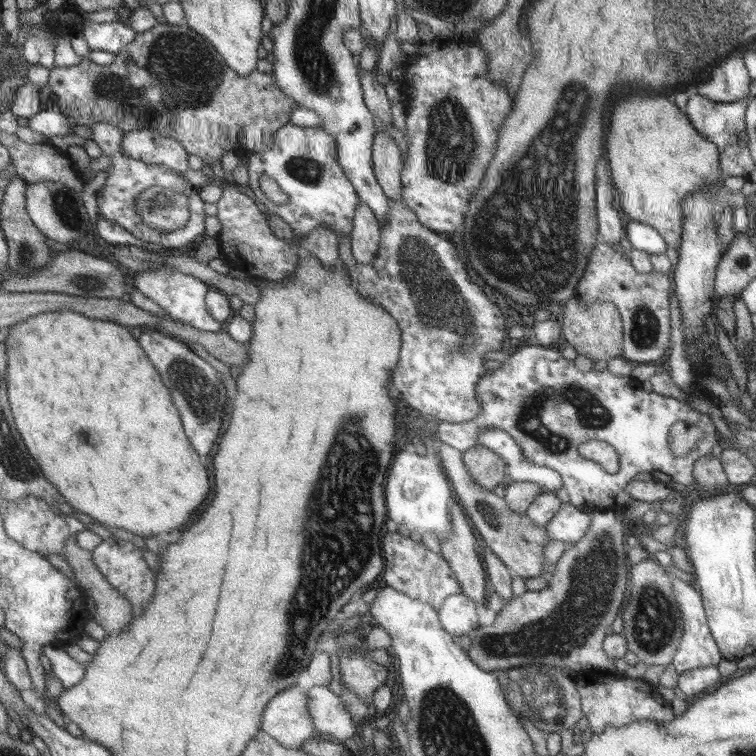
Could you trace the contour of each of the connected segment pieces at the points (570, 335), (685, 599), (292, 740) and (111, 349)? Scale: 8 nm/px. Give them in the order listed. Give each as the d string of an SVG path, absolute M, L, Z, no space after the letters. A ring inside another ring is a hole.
M572 298L564 302L565 306L565 318L564 323L561 326L562 336L568 344L572 345L576 352L580 356L586 356L593 362L600 360L607 360L621 357L623 352L623 322L621 319L620 311L616 308L616 305L612 302L598 302L592 304L586 304L578 298Z
M671 575L672 588L676 594L676 602L680 606L680 612L683 617L683 640L680 643L679 650L675 652L675 658L671 662L672 668L675 668L678 674L682 674L686 670L702 668L707 666L718 666L722 660L722 653L710 633L707 623L705 609L702 608L703 600L694 583L686 583L680 578Z
M295 685L277 695L263 713L262 731L288 749L299 749L316 731L307 712L305 692Z
M62 310L30 317L8 327L5 332L6 339L3 344L7 345L8 355L8 396L12 396L12 412L16 412L16 424L20 424L20 432L24 432L24 444L28 445L28 452L35 457L48 481L52 481L59 488L64 501L72 505L74 510L90 516L94 522L109 530L114 527L124 528L142 538L157 535L165 546L168 546L168 542L174 542L171 538L166 538L166 532L178 530L178 534L182 536L186 522L192 518L198 506L202 506L204 498L210 492L208 470L200 462L200 455L194 450L191 442L188 442L185 430L182 430L180 413L170 396L170 389L163 383L159 369L152 364L139 341L130 334L128 326L116 321L92 319L79 312Z

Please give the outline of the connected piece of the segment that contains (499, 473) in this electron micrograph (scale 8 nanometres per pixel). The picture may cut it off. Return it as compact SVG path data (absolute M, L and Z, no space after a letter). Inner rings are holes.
M476 444L476 446L468 448L468 451L462 453L462 460L464 460L470 476L482 488L492 491L499 484L504 484L509 480L508 462L486 446Z

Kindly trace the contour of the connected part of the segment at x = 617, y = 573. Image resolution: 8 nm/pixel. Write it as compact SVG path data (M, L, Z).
M595 510L591 514L591 528L588 528L587 534L578 542L568 544L568 548L558 559L546 588L538 591L527 590L520 596L512 597L498 611L492 623L483 623L476 628L476 635L471 638L472 645L468 647L467 652L471 660L490 673L520 664L550 664L550 666L568 666L574 672L592 670L619 675L614 659L602 650L602 642L607 638L606 628L620 614L618 608L622 606L626 596L628 566L622 536L624 536L622 514Z

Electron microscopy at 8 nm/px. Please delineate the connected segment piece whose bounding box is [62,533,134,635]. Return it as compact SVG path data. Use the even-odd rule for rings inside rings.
M70 534L70 537L64 539L64 549L62 554L66 556L66 561L74 570L74 576L76 576L76 583L86 594L87 598L91 598L94 605L96 605L96 614L92 618L104 628L106 635L114 635L118 631L124 631L133 618L133 606L130 601L118 591L118 589L112 587L104 573L100 572L100 569L96 567L94 559L92 559L92 551L80 547L77 542L77 534Z

